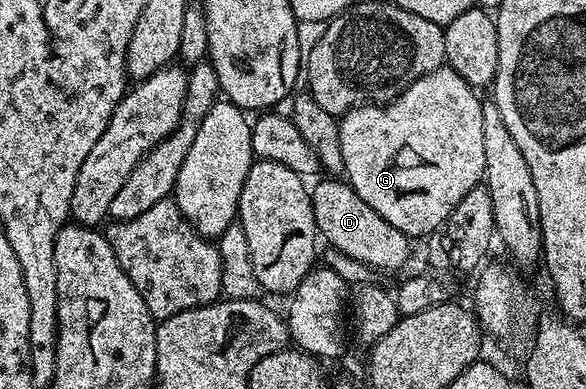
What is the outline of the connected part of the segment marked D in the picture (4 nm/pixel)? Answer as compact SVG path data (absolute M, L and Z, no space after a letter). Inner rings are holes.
M325 178L322 184L312 185L313 213L318 233L330 248L337 248L347 258L363 262L377 269L378 273L393 272L409 260L410 237L405 236L391 222L379 218L348 182L341 178ZM326 240L326 241L325 241Z

